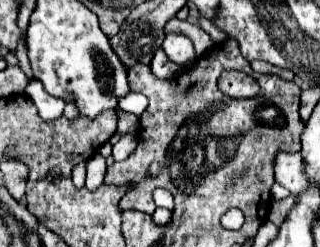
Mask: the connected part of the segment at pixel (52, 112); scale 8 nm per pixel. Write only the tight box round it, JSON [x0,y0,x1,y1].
[26,79,66,121]

